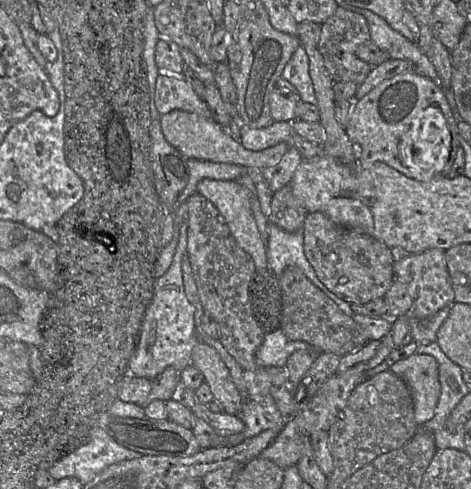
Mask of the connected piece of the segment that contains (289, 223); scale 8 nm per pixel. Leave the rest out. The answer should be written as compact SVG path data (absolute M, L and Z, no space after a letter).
M289 184L273 191L271 214L268 220L287 232L296 231L303 226L307 210L292 192Z

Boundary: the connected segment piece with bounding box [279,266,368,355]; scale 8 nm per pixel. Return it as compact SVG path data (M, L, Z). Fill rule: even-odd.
M287 266L279 278L281 314L279 327L292 340L301 340L317 351L343 355L367 343L361 327L344 314L338 305L315 286L296 266Z

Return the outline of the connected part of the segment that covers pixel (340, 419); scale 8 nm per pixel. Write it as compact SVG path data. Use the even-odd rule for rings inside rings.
M389 368L358 383L327 431L334 469L359 467L377 454L401 446L417 424L412 419L411 404L407 384Z

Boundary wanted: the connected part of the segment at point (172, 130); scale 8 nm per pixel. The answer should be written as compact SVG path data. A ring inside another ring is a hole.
M172 110L168 113L160 113L160 125L166 140L187 158L237 164L249 169L264 169L276 165L291 147L289 143L282 142L261 151L246 149L213 119L212 114L210 117L205 117L183 110Z

